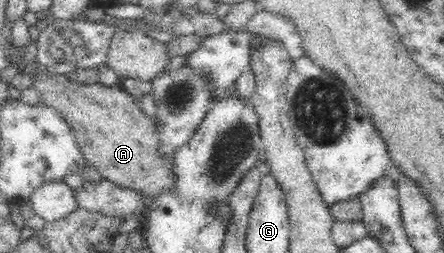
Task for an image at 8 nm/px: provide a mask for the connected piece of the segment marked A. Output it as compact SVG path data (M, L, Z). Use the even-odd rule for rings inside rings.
M35 70L33 73L36 75L36 81L32 86L38 86L42 90L41 101L52 104L60 112L60 116L64 116L64 120L72 126L82 147L82 154L100 173L102 179L110 180L119 187L130 189L150 199L170 194L177 187L178 175L174 170L175 151L172 154L160 152L160 131L154 118L148 116L146 110L142 110L138 104L138 100L129 95L123 87L118 84L104 86L100 82L90 85L78 84L70 81L66 74L48 75L37 73Z

